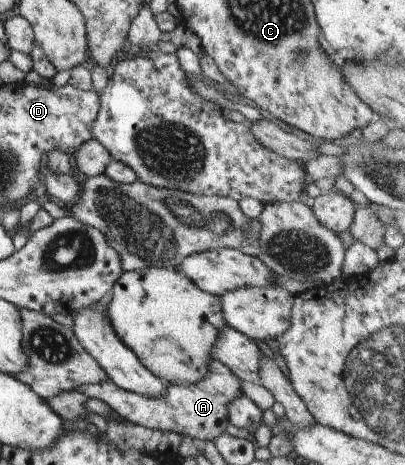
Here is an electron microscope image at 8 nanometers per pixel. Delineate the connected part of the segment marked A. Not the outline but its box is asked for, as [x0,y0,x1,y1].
[76,360,243,441]

